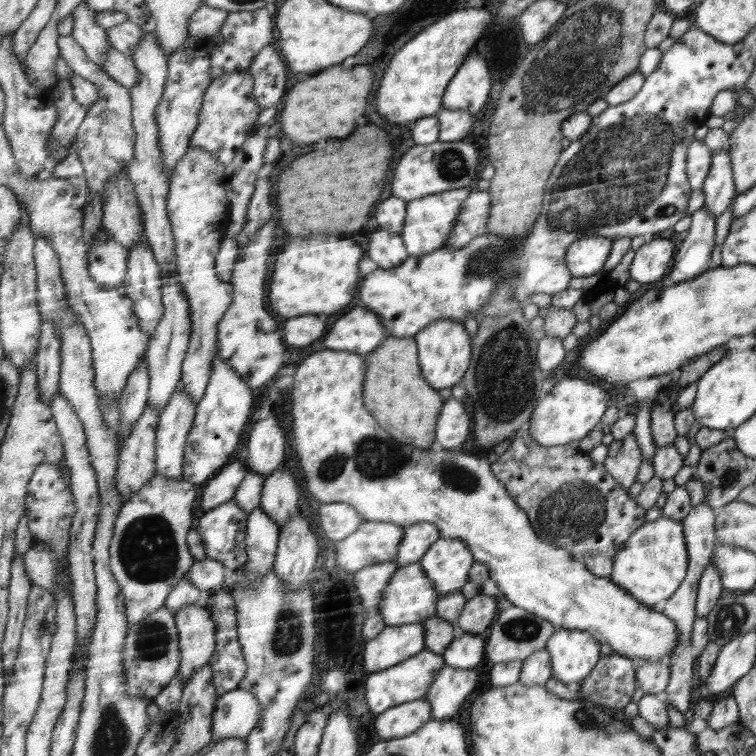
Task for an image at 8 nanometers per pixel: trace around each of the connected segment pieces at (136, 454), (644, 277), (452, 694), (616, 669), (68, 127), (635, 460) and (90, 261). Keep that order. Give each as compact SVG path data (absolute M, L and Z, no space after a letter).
M146 404L142 416L134 423L119 452L116 487L125 503L148 482L156 462L159 427L158 409Z
M656 236L651 242L645 243L641 248L635 252L635 257L630 265L630 276L635 282L640 282L646 285L647 282L654 280L661 280L662 276L666 274L670 262L674 258L674 244L666 236Z
M447 663L442 666L426 694L427 701L433 707L432 719L454 719L452 716L458 714L460 708L478 693L476 684L479 671L480 669L452 668Z
M613 652L600 658L592 673L580 684L579 694L584 700L624 709L639 686L633 658Z
M59 79L58 86L50 93L57 110L60 110L60 120L48 140L48 152L50 157L64 160L71 150L81 122L87 116L87 108L75 99L73 85L68 79Z
M633 434L623 440L614 440L608 446L608 457L603 466L607 467L615 482L625 490L629 490L636 482L636 472L642 462L640 450L638 440Z
M99 229L88 249L87 264L89 275L98 286L121 290L128 270L128 249Z

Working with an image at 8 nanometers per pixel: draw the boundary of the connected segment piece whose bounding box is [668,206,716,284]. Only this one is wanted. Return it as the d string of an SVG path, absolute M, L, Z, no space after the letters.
M706 206L691 213L692 221L688 235L681 240L680 252L668 280L672 284L689 281L710 268L715 248L716 218Z

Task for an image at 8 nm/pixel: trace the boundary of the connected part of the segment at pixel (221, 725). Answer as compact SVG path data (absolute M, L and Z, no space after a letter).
M234 689L232 694L219 695L214 717L212 718L212 741L225 738L247 738L259 726L260 718L263 716L263 708L252 691Z

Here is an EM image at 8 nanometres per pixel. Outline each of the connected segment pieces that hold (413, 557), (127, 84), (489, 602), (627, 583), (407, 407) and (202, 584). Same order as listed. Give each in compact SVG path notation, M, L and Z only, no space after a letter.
M417 522L404 529L407 532L404 534L403 542L400 542L397 558L394 560L399 567L419 562L428 548L440 538L440 531L433 522Z
M110 48L102 66L103 70L110 74L116 83L119 83L129 92L141 82L141 76L139 76L138 69L136 69L136 64L132 61L131 55L124 54L119 50Z
M480 593L467 599L457 623L465 633L484 632L496 616L496 597Z
M660 517L653 522L645 522L632 533L623 549L616 553L609 579L628 590L638 601L654 606L675 594L686 580L689 566L690 554L682 520Z
M390 336L372 353L366 354L364 361L364 408L396 441L423 452L431 450L437 438L437 423L444 400L423 377L418 344L410 338Z
M206 558L200 562L195 562L186 574L186 578L189 578L188 581L200 589L202 599L205 599L212 590L218 590L222 587L226 574L222 562Z

